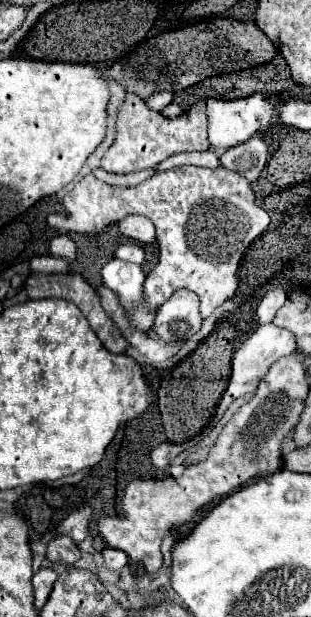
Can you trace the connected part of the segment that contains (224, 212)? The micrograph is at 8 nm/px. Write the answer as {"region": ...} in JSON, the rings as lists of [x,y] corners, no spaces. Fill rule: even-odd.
{"region":[[[183,165],[177,169],[155,173],[153,177],[145,179],[143,183],[135,187],[113,187],[99,179],[95,179],[91,173],[85,175],[63,199],[63,213],[49,215],[47,221],[51,227],[65,229],[65,231],[77,231],[77,233],[97,233],[105,229],[109,223],[119,222],[131,214],[149,217],[157,229],[157,243],[161,247],[159,251],[159,263],[157,267],[147,275],[143,283],[143,303],[151,309],[161,307],[177,289],[189,289],[199,295],[201,299],[201,315],[209,317],[211,311],[221,305],[225,299],[231,299],[237,289],[237,267],[239,259],[249,247],[249,243],[261,235],[267,225],[271,223],[271,217],[265,209],[255,205],[255,193],[241,175],[219,167],[219,169],[205,169],[195,165]]]}

